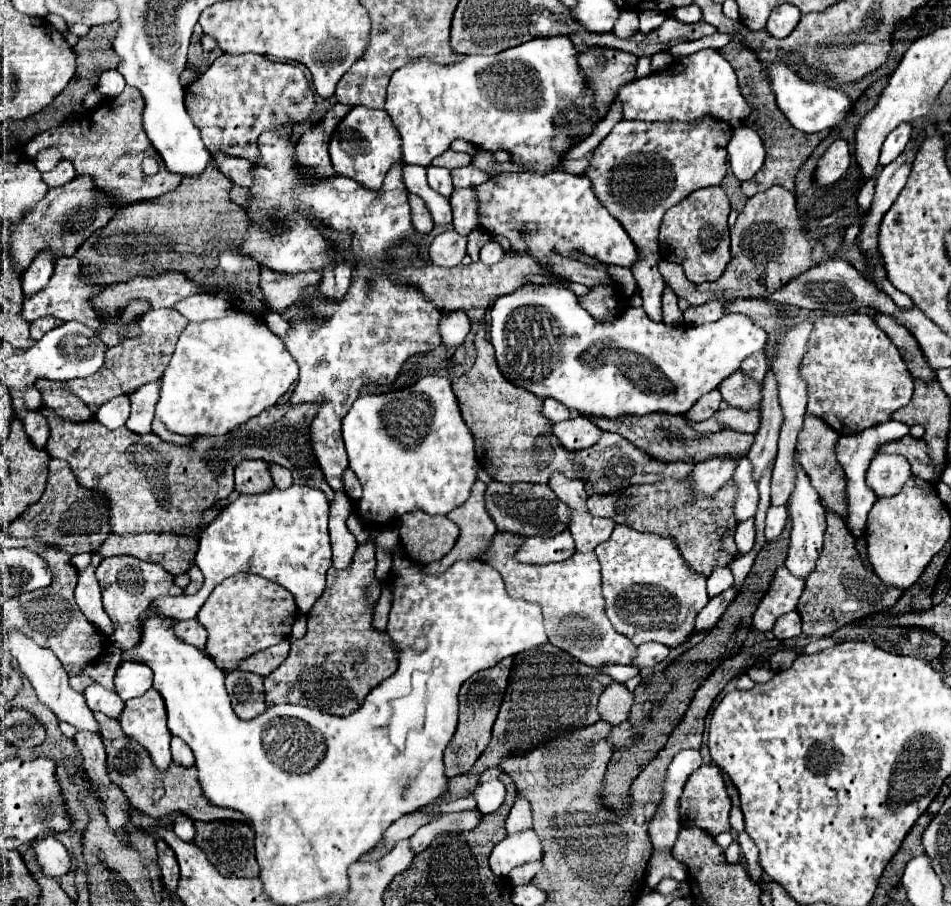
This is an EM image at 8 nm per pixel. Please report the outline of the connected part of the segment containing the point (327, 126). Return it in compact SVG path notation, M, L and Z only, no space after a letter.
M335 104L327 116L323 118L323 122L311 130L307 130L303 134L303 138L297 144L297 160L299 160L299 168L309 168L311 174L319 174L319 176L335 176L337 172L331 166L331 158L329 158L329 142L331 136L339 124L339 120L343 120L343 116L349 112L349 106L343 104Z

